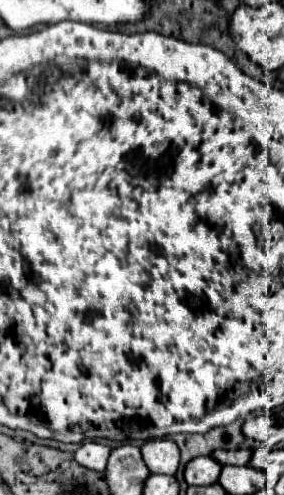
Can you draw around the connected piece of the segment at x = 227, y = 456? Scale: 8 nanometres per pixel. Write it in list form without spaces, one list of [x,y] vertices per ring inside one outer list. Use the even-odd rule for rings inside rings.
[[[235,449],[235,451],[213,451],[213,459],[221,465],[247,465],[251,459],[251,449]]]

